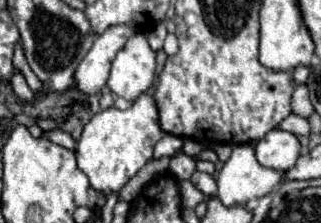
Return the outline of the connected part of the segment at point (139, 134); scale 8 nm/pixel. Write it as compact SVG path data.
M143 92L137 100L133 100L133 104L129 106L129 110L117 110L117 108L107 108L97 112L89 124L83 128L83 134L77 142L77 166L81 172L87 174L91 186L103 194L111 194L111 192L119 192L129 178L133 178L145 164L147 160L151 160L153 156L153 146L163 138L163 130L159 126L157 120L157 104L153 104L153 96L149 92Z

